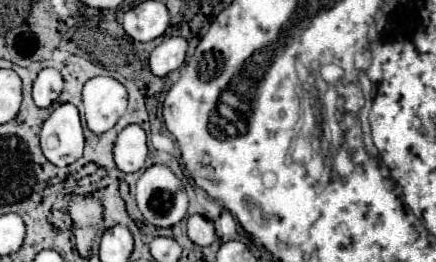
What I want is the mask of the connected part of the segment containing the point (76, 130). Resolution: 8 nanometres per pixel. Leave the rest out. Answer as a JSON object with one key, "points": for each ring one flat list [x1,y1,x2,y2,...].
{"points":[[61,104,51,112,41,130,41,150,55,166,69,166,83,154,83,128,73,104]]}

